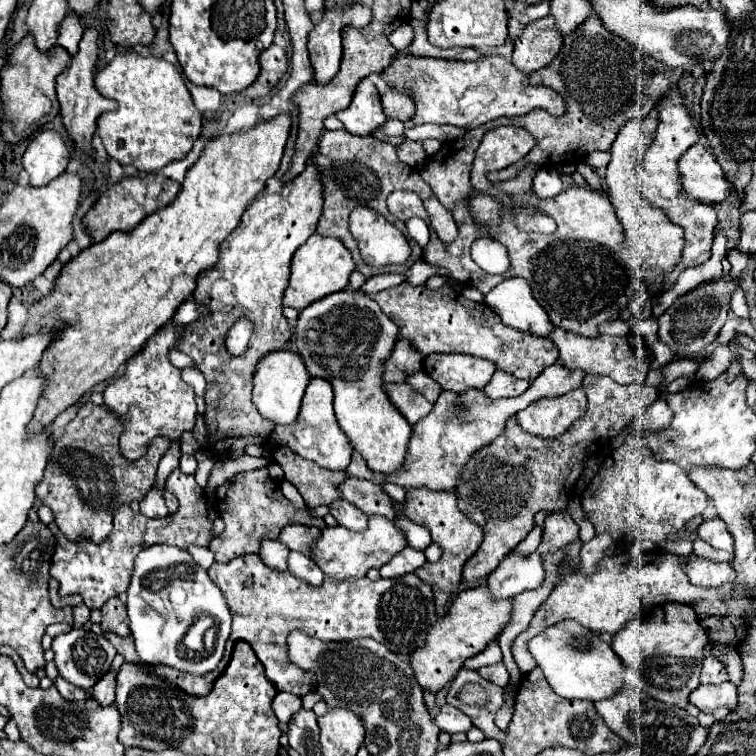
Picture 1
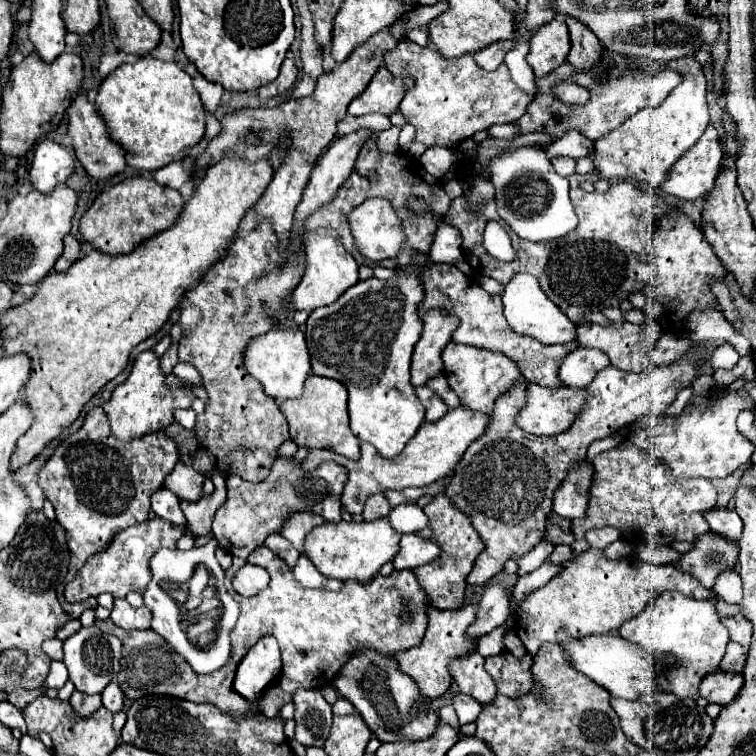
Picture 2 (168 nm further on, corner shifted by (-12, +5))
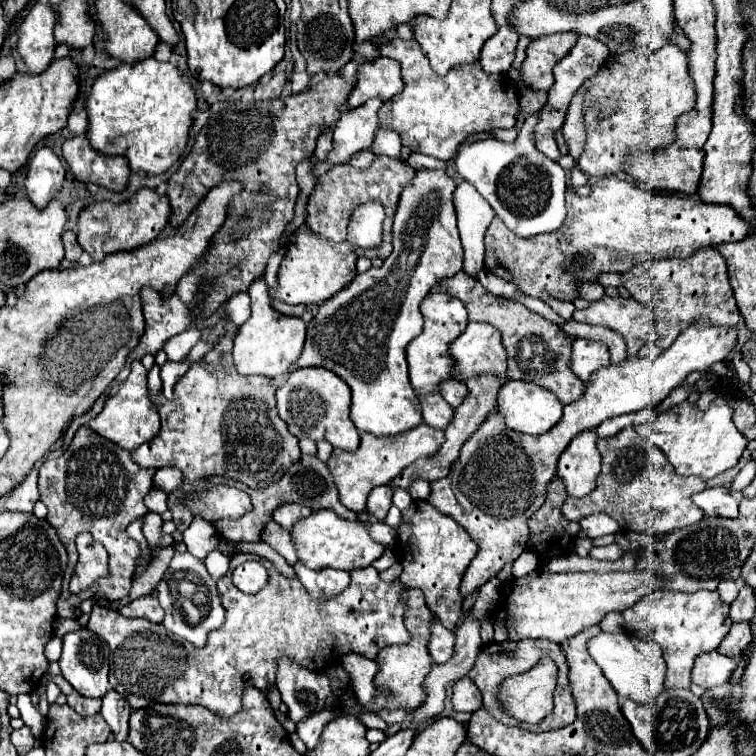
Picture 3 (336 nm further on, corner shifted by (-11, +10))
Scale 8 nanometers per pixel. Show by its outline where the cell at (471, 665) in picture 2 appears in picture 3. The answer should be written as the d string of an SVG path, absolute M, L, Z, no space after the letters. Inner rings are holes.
M439 620L431 622L431 638L427 644L427 650L433 658L433 662L447 662L453 656L453 646L455 646L455 634L447 628L441 626Z

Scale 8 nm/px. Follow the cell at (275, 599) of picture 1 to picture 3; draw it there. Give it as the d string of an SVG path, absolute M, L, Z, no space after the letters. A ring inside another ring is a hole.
M235 554L231 558L229 572L217 582L219 598L225 608L225 622L221 628L209 634L207 644L203 648L191 646L183 638L175 638L171 632L165 630L163 624L153 624L143 618L123 618L115 610L93 606L87 630L95 632L109 646L109 654L111 654L109 686L115 692L123 694L123 698L133 708L143 708L143 698L147 698L161 704L199 704L223 718L223 716L233 716L235 712L239 712L241 696L247 686L253 684L255 688L265 692L269 684L275 684L277 658L281 656L295 658L295 662L309 668L311 672L325 672L347 652L357 652L365 658L375 658L377 652L383 650L383 646L409 642L411 634L405 630L405 624L403 624L403 610L405 610L405 602L401 602L403 584L399 580L391 584L383 582L379 578L379 572L373 566L351 570L351 584L341 594L337 594L335 598L327 602L315 602L309 598L307 590L301 586L299 580L289 580L281 576L269 560L263 560L263 566L267 568L271 576L271 582L267 582L267 586L261 592L251 596L237 590L237 586L233 586L231 574L239 564L247 560L257 560L257 558L261 556Z

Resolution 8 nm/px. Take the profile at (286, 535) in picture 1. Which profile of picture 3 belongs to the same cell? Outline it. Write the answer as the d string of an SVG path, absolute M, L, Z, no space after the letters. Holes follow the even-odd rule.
M289 502L289 504L279 506L279 508L273 512L273 520L275 520L279 526L283 526L285 530L291 530L293 524L295 524L299 518L305 518L305 516L309 516L309 514L311 514L311 510L309 510L307 506Z

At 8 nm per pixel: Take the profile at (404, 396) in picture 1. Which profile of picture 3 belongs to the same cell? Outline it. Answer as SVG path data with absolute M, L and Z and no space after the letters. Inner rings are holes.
M433 392L429 396L419 396L421 402L421 412L423 412L423 422L437 428L445 430L451 424L451 414L455 414L453 408L445 402L445 398L439 392Z

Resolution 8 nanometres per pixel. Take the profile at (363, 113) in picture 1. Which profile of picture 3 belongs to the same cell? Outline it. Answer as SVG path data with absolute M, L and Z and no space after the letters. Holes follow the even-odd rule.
M375 56L373 60L359 64L357 84L347 98L347 108L353 110L375 96L379 96L381 100L391 100L401 90L403 80L399 74L399 62L385 56Z

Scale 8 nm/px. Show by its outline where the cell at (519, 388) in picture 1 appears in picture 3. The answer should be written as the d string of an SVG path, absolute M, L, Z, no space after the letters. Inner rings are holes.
M699 318L655 360L627 358L617 366L597 370L587 382L585 394L577 402L565 406L563 418L541 436L509 430L503 416L493 410L479 430L463 444L447 478L431 482L429 504L461 524L479 548L477 558L473 558L461 582L459 592L463 598L495 578L505 564L525 552L529 538L527 518L545 502L545 490L557 472L557 460L573 436L599 426L607 418L657 406L671 390L683 384L689 372L707 370L711 364L727 360L735 344L737 328L713 326L707 318Z

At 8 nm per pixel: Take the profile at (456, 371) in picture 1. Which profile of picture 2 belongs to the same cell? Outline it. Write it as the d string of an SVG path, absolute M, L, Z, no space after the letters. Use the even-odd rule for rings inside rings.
M448 343L446 349L442 351L442 361L444 361L444 375L448 379L448 385L456 391L460 401L466 407L472 407L474 411L492 411L494 401L498 395L502 395L512 381L520 377L520 371L514 361L510 361L502 353L492 353L486 349L476 349L470 345L456 345Z

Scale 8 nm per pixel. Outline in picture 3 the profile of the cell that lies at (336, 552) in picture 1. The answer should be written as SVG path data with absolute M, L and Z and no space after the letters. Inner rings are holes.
M319 510L313 512L311 516L295 522L293 530L291 530L291 538L297 550L297 558L299 562L303 562L307 568L337 568L337 570L355 570L355 568L365 568L371 566L373 560L377 560L385 546L377 544L375 540L371 540L369 532L367 532L367 524L363 522L349 522L339 518L337 514L333 514L331 510Z

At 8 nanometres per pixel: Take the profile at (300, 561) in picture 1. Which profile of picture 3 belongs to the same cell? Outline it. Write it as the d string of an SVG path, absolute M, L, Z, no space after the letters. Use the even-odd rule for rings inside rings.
M297 562L295 572L299 576L299 582L305 586L307 594L315 600L329 600L329 598L337 596L341 590L345 590L351 582L349 572L335 570L335 568L311 570Z

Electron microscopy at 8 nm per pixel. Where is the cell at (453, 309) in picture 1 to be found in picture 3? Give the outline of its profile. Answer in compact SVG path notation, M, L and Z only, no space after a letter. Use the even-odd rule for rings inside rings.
M457 272L455 276L441 280L431 288L431 292L447 292L451 296L461 298L461 302L467 306L471 322L489 322L495 328L499 328L499 332L503 334L503 346L509 356L509 368L511 368L509 380L525 380L545 386L547 390L555 392L557 398L565 404L571 404L581 398L585 384L571 370L573 338L567 338L557 324L527 310L523 304L507 302L507 298L493 296L465 272Z

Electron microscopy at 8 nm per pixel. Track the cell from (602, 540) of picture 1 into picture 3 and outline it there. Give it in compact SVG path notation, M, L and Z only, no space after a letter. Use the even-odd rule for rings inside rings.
M591 514L587 518L581 518L579 526L587 538L599 538L605 534L619 532L619 524L607 514Z

